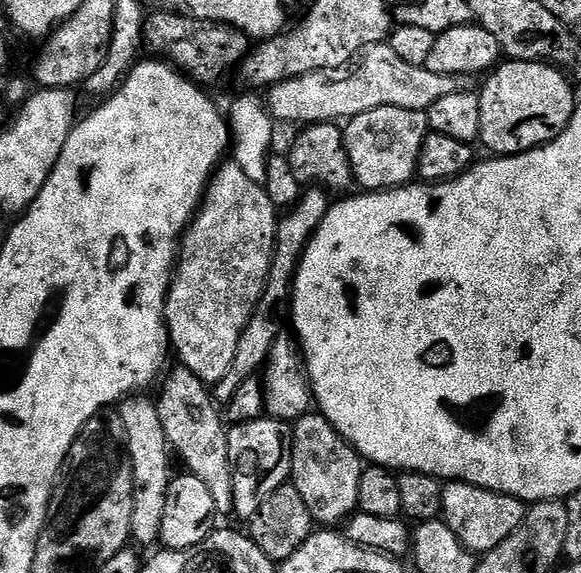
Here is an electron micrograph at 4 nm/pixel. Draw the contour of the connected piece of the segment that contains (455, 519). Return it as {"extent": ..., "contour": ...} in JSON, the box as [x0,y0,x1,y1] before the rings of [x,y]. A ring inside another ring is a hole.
{"extent":[441,481,528,553],"contour":[[[451,481],[443,488],[441,518],[444,523],[449,525],[449,529],[453,529],[453,533],[457,533],[461,545],[465,545],[476,553],[486,553],[497,549],[497,545],[501,545],[501,541],[505,541],[505,537],[509,537],[513,533],[513,529],[517,529],[517,525],[521,525],[521,521],[527,516],[527,508],[528,504],[517,497],[509,497],[505,493],[481,489],[472,483]]]}

